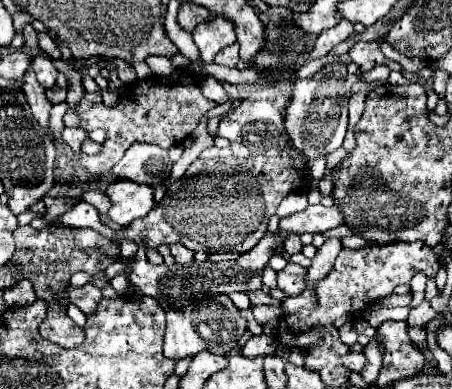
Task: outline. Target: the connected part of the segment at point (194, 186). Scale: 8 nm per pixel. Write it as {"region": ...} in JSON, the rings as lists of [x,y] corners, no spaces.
{"region":[[[287,141],[287,147],[277,157],[245,159],[239,167],[225,173],[219,173],[219,165],[203,165],[203,161],[197,159],[179,181],[171,183],[157,207],[145,217],[135,219],[127,229],[119,231],[119,235],[133,239],[141,247],[181,243],[193,251],[245,253],[259,243],[281,199],[289,193],[307,191],[309,175],[305,173],[305,165],[307,157],[291,141]]]}

